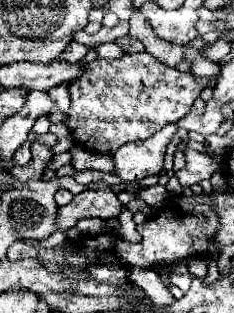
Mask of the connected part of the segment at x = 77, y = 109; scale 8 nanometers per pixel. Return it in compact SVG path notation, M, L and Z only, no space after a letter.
M125 53L113 61L95 59L83 77L69 83L71 109L67 127L83 149L113 155L125 143L147 139L163 125L177 123L191 111L205 87L215 87L215 81L217 77L203 79L169 69L149 53Z

